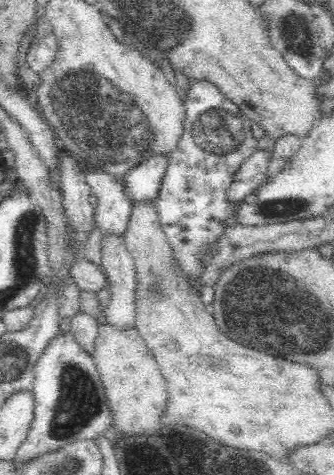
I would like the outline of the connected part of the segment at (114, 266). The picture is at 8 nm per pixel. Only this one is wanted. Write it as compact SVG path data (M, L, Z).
M105 238L101 246L106 280L111 289L103 318L109 327L123 332L136 326L136 269L131 254L120 238Z

